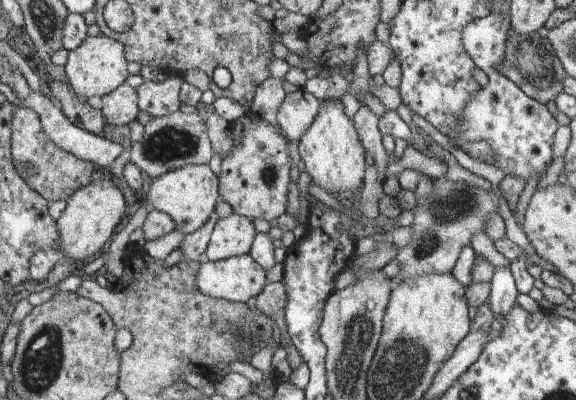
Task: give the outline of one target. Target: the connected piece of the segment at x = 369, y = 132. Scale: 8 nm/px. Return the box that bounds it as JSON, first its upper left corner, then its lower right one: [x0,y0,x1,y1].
[351,104,390,183]

